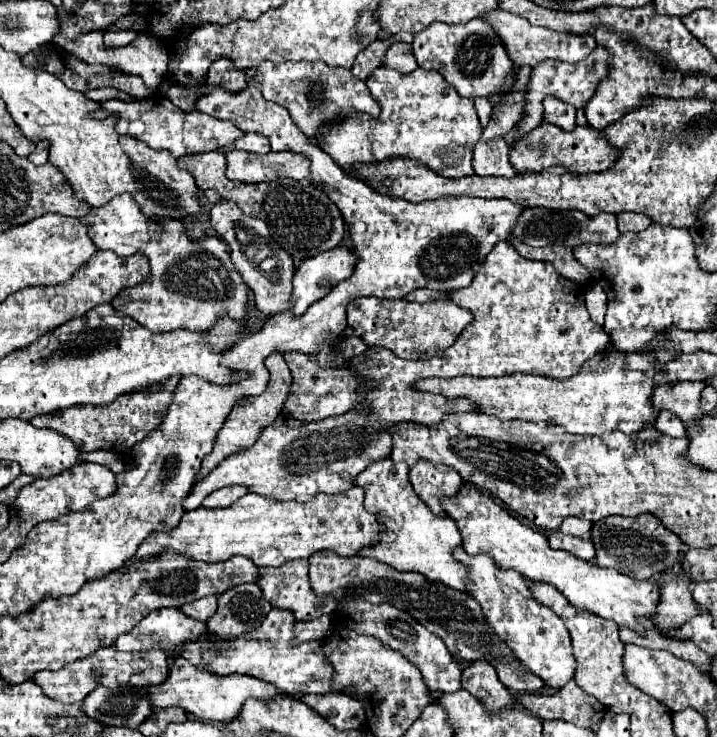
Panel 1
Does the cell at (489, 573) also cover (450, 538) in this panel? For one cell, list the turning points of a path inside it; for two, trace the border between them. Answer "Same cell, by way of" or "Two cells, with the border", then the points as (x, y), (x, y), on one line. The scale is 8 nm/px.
Two cells, with the border (462, 548), (456, 551), (455, 558), (468, 566), (469, 583), (467, 586), (472, 596)

